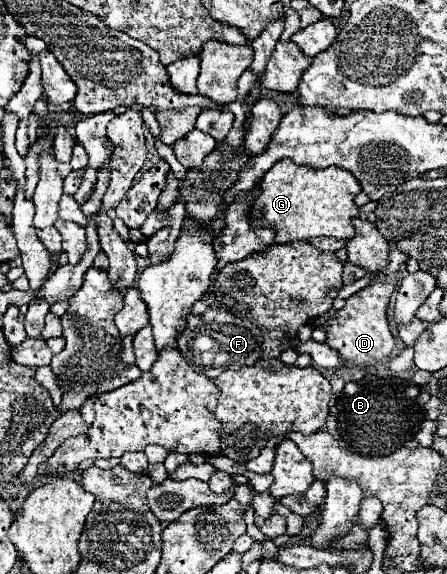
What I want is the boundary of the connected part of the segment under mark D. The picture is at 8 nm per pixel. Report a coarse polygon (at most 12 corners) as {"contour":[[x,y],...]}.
{"contour":[[373,282],[327,326],[353,366],[383,364],[395,350],[387,304],[395,286]]}

